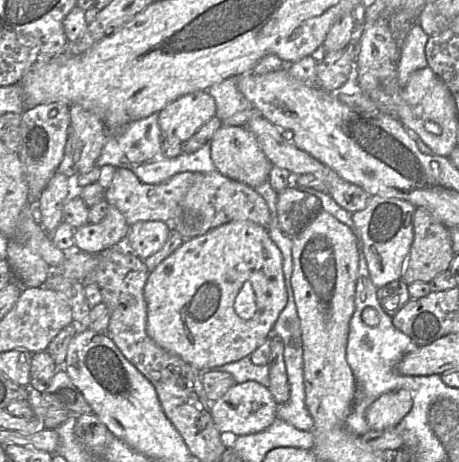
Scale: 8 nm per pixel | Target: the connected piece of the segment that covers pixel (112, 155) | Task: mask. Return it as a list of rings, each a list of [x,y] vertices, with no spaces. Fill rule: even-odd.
[[[153,113],[146,118],[129,123],[117,133],[109,134],[107,131],[107,141],[96,161],[96,166],[112,165],[116,168],[130,169],[146,184],[160,184],[182,172],[209,173],[216,171],[211,159],[210,143],[193,153],[183,152],[177,157],[169,158],[163,153],[163,141],[158,113]]]

